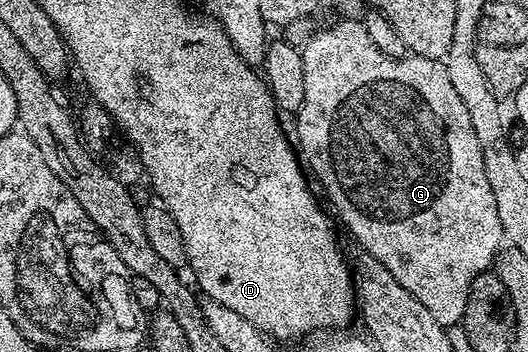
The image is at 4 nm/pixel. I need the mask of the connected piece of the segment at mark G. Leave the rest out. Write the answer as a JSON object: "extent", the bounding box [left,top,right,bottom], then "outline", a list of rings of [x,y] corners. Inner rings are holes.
{"extent":[295,20,503,326],"outline":[[[360,20],[337,21],[330,29],[321,29],[312,34],[301,49],[303,55],[303,107],[295,114],[297,121],[297,141],[300,156],[312,176],[321,180],[325,193],[331,204],[337,208],[343,224],[349,233],[361,244],[364,252],[370,253],[431,315],[435,315],[435,323],[443,326],[460,325],[471,283],[475,283],[475,275],[486,272],[494,264],[495,258],[503,245],[503,230],[499,219],[499,207],[495,207],[495,195],[491,191],[491,183],[487,179],[487,167],[483,159],[483,151],[479,143],[479,135],[475,135],[475,127],[471,123],[471,115],[459,95],[455,91],[455,83],[451,83],[449,66],[444,60],[436,61],[426,57],[412,55],[402,58],[391,58],[379,51],[371,41]]]}

